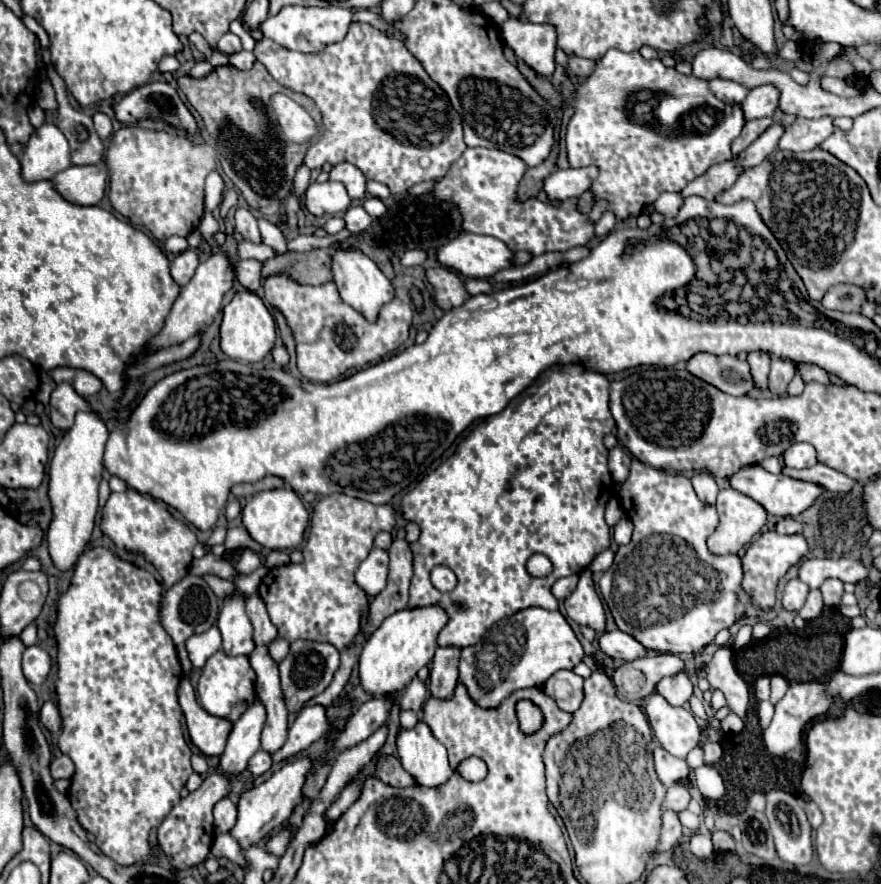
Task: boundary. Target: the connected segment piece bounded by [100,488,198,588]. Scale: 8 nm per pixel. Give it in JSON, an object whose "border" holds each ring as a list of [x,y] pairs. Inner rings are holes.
{"border":[[[128,488],[126,492],[112,492],[102,508],[100,528],[118,550],[140,552],[148,562],[152,562],[162,576],[166,588],[180,582],[188,574],[192,550],[198,544],[198,538],[184,522],[168,512],[164,502],[140,494],[134,488]]]}

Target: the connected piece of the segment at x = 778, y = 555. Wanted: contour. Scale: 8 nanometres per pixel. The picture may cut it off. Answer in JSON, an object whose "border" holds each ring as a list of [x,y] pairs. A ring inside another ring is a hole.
{"border":[[[764,532],[758,540],[754,540],[746,554],[742,556],[742,570],[744,570],[744,578],[742,578],[742,588],[744,592],[748,592],[750,602],[764,610],[770,612],[774,608],[776,602],[776,586],[780,582],[780,578],[794,566],[800,562],[802,556],[806,556],[808,552],[808,544],[804,540],[802,534],[778,534],[778,532]]]}

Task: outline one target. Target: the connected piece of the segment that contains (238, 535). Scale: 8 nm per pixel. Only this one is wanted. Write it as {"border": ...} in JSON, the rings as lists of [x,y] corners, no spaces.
{"border":[[[240,526],[240,528],[230,528],[230,530],[228,530],[224,548],[226,548],[228,558],[232,558],[238,550],[244,550],[244,548],[250,548],[250,550],[254,550],[254,552],[258,552],[258,554],[262,552],[262,546],[256,544],[256,542],[248,536],[248,532],[246,532],[242,526]]]}

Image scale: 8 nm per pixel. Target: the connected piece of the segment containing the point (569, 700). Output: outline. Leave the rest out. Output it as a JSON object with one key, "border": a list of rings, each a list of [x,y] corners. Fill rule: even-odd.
{"border":[[[560,670],[548,678],[544,684],[544,692],[558,704],[564,712],[576,712],[584,698],[584,678],[576,676],[572,670]]]}

